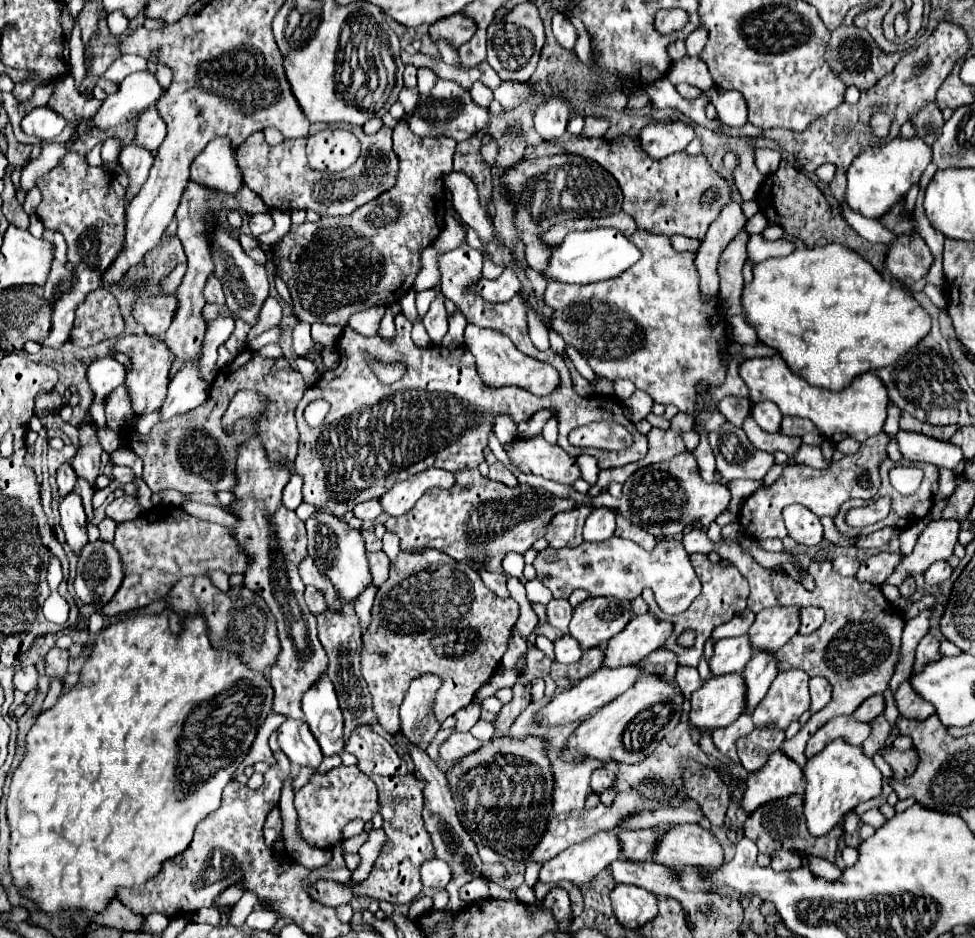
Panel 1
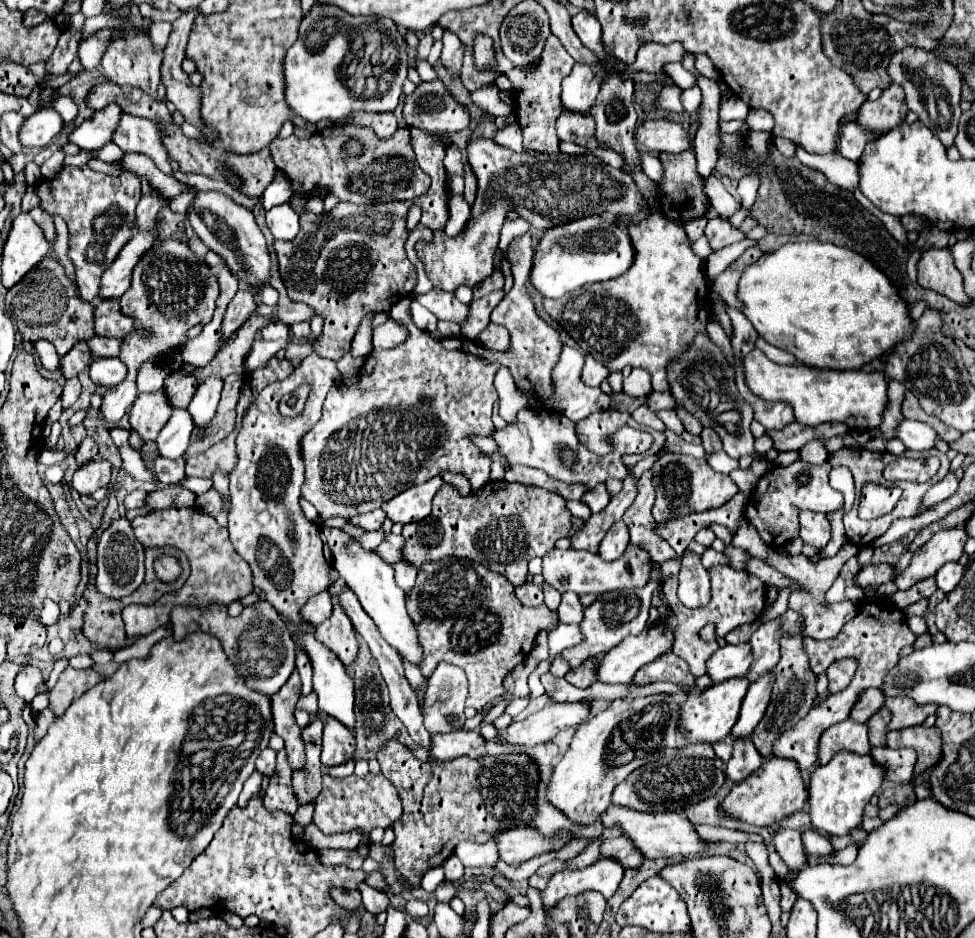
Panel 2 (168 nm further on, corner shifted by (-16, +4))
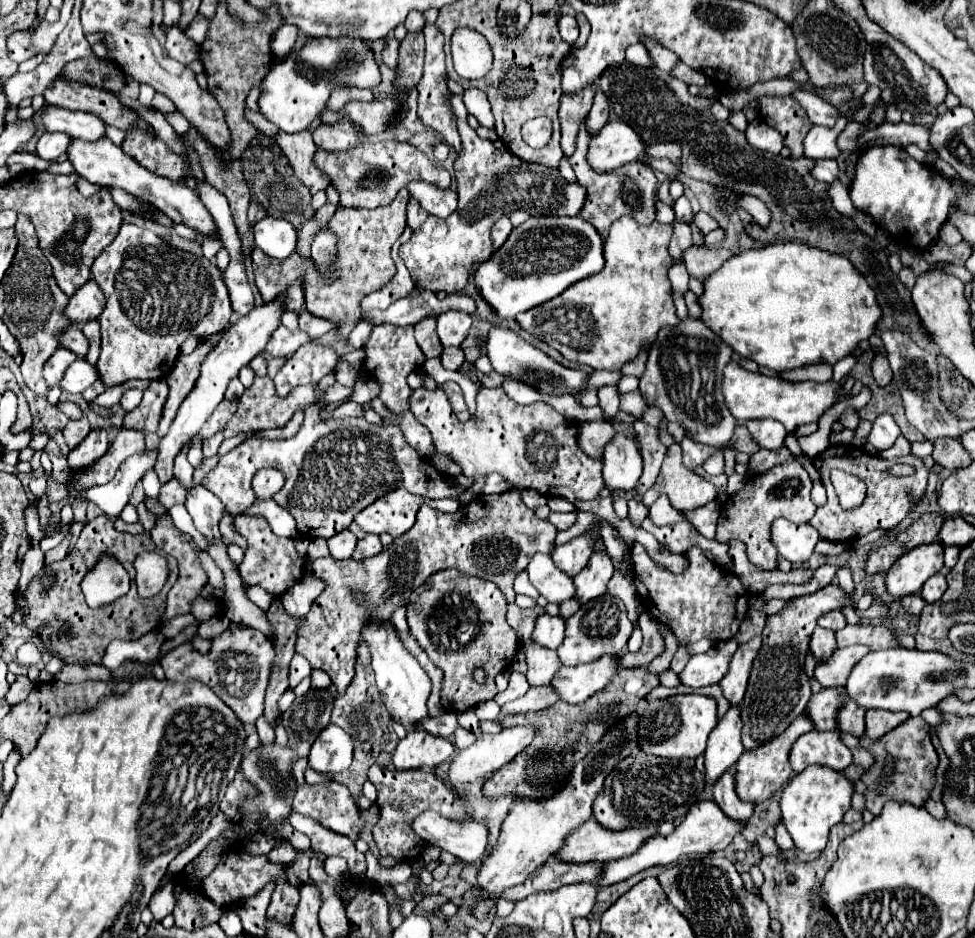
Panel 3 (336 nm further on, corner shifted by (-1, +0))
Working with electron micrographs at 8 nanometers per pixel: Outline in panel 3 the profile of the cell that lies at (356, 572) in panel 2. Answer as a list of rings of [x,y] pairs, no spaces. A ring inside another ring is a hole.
[[[375,615],[369,617],[369,621],[361,629],[361,639],[369,645],[371,651],[371,667],[375,671],[377,689],[381,693],[381,699],[389,711],[389,715],[405,725],[407,729],[413,729],[413,725],[427,717],[425,701],[431,691],[431,679],[419,665],[419,661],[405,649],[403,639],[397,635],[395,625],[391,621],[383,621]]]

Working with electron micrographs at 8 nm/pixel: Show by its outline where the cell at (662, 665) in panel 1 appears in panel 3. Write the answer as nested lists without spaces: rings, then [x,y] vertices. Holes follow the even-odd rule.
[[[635,667],[635,669],[621,669],[617,673],[617,679],[609,683],[601,693],[595,693],[583,703],[571,705],[565,701],[553,703],[549,709],[541,709],[535,713],[519,713],[519,715],[507,715],[503,719],[503,727],[513,725],[533,725],[537,727],[537,737],[529,747],[525,747],[509,765],[501,767],[491,779],[487,779],[483,791],[485,795],[517,795],[517,797],[543,797],[549,795],[565,781],[565,773],[569,773],[569,765],[581,757],[585,757],[585,751],[589,751],[589,745],[593,741],[601,739],[601,733],[615,723],[617,719],[633,713],[637,709],[637,703],[659,685],[659,677],[649,673],[647,667]]]

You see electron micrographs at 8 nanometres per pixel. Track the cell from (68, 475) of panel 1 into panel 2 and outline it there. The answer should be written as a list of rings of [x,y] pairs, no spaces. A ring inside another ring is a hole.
[[[86,437],[76,449],[76,461],[78,461],[78,465],[84,465],[96,457],[98,457],[98,445],[92,437]]]

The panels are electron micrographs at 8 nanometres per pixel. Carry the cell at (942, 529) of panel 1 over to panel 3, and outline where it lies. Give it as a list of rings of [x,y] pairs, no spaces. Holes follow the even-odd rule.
[[[939,541],[919,545],[909,553],[903,553],[887,571],[887,591],[893,599],[917,593],[927,577],[939,573],[943,567],[943,545]]]

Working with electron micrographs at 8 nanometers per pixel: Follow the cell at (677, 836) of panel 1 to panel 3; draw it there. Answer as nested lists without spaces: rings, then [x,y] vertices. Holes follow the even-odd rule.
[[[589,819],[569,835],[569,841],[565,841],[565,849],[561,849],[561,853],[557,857],[563,861],[573,861],[573,863],[587,863],[587,861],[611,863],[611,861],[617,861],[617,859],[637,853],[645,845],[645,841],[655,835],[657,835],[657,827],[647,827],[647,829],[637,827],[637,829],[613,831],[613,829],[599,825],[595,819]]]

